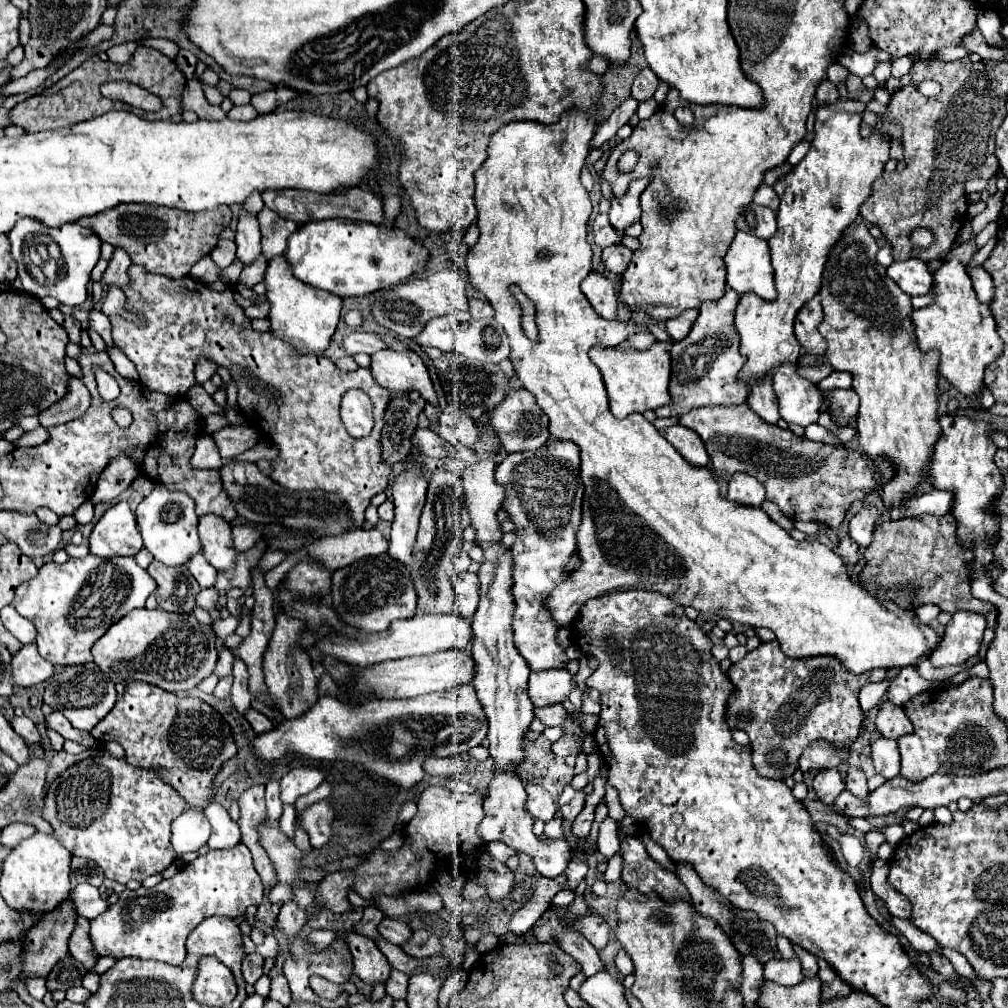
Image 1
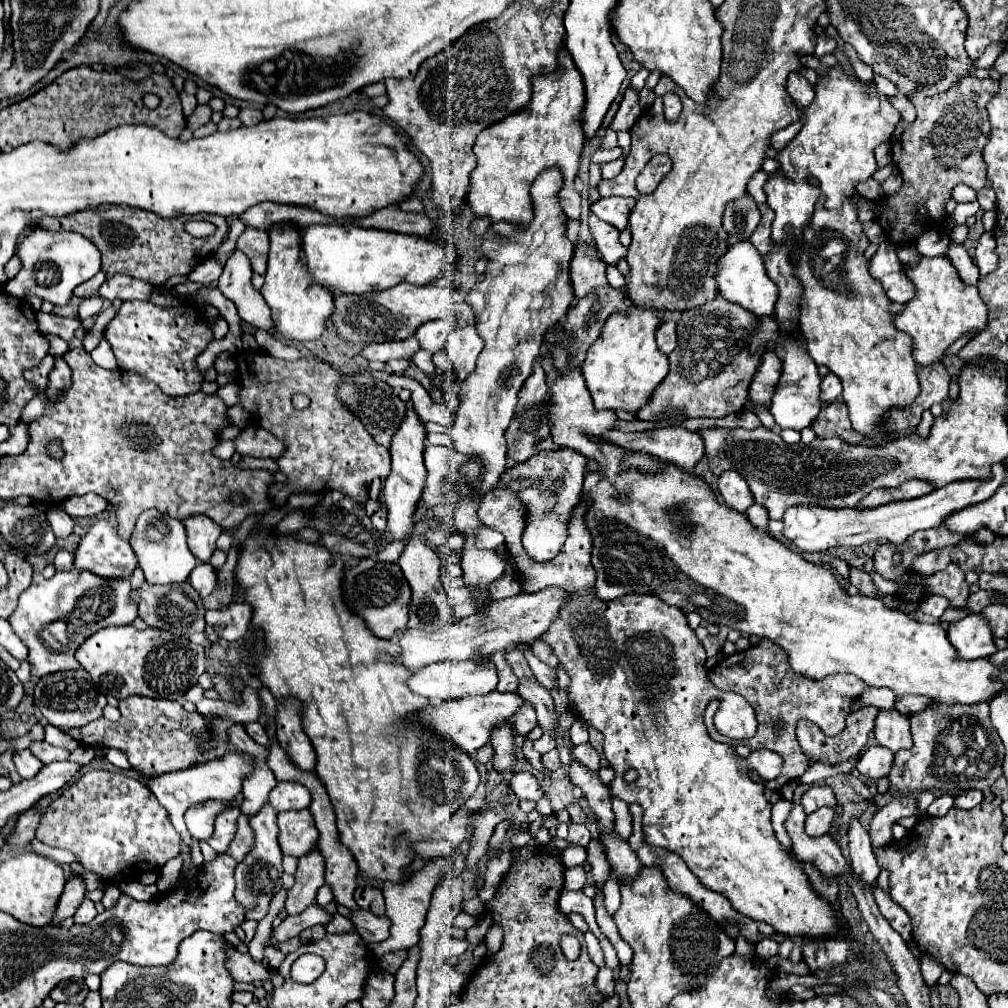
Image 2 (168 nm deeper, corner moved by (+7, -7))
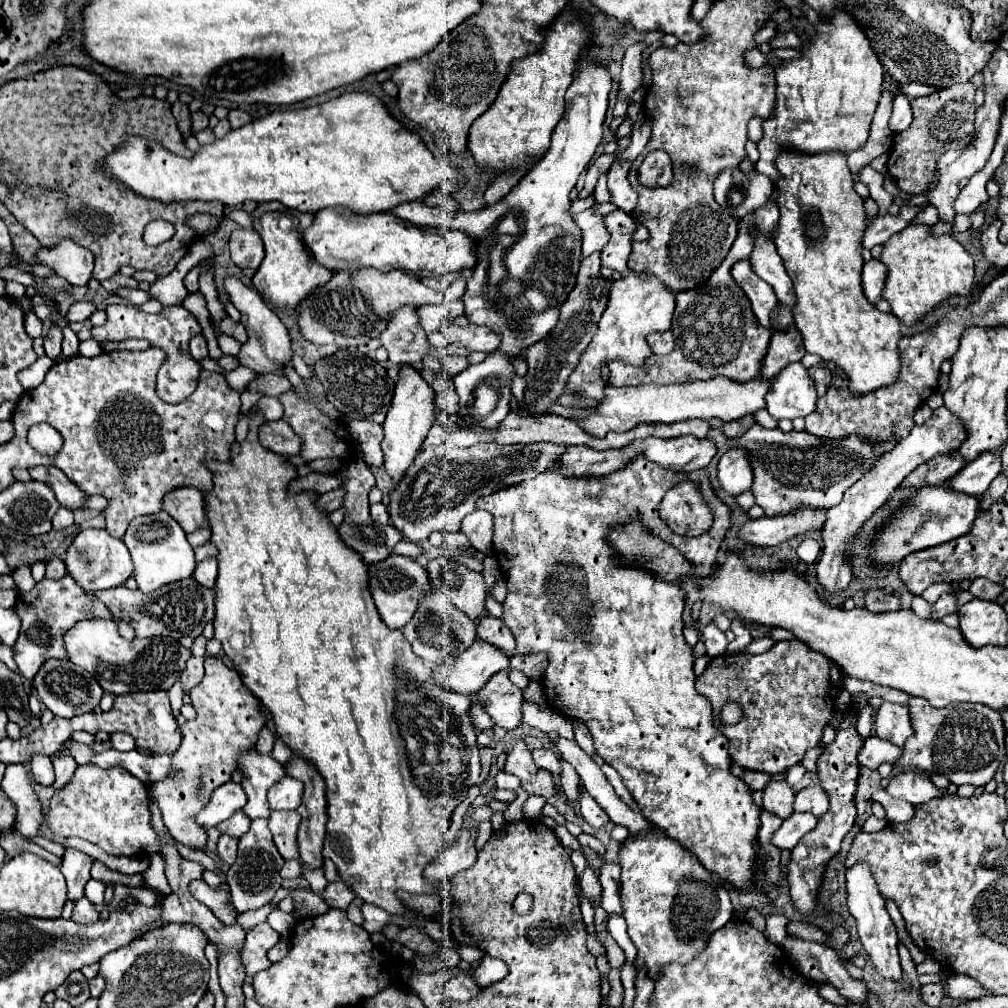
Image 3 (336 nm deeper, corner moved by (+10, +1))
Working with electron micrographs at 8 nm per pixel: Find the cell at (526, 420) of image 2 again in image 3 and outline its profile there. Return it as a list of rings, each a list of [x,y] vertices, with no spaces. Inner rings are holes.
[[[593,253],[593,257],[587,257],[581,261],[579,273],[577,273],[577,285],[569,293],[567,301],[561,305],[561,317],[555,325],[555,329],[543,339],[537,341],[535,345],[527,347],[525,351],[525,361],[527,361],[527,373],[525,373],[525,397],[523,397],[523,407],[527,409],[529,415],[541,417],[547,413],[551,405],[559,401],[559,397],[565,393],[565,385],[573,369],[577,367],[583,351],[591,343],[597,323],[601,319],[601,313],[605,311],[607,299],[609,299],[609,289],[611,289],[611,279],[605,279],[599,273],[601,261],[599,253]]]

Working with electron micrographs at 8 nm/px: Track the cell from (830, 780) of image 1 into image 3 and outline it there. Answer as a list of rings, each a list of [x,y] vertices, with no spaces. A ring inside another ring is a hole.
[[[809,785],[795,795],[795,807],[793,809],[797,813],[809,811],[809,813],[815,813],[817,817],[821,817],[829,809],[829,797],[821,785]]]

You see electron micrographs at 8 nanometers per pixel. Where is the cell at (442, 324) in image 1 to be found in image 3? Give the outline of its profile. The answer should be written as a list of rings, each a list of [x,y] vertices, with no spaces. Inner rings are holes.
[[[455,301],[455,303],[419,307],[419,309],[417,309],[417,315],[419,315],[419,319],[421,319],[421,327],[425,329],[425,333],[433,333],[433,331],[437,331],[443,323],[455,319],[457,315],[463,315],[463,311],[465,311],[463,301]]]

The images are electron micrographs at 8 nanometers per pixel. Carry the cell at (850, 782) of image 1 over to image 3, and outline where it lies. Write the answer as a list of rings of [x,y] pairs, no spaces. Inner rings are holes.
[[[859,861],[847,869],[847,905],[849,905],[851,915],[857,921],[857,931],[859,931],[861,943],[863,943],[865,951],[869,953],[871,961],[875,963],[877,971],[887,979],[901,981],[903,973],[901,973],[899,953],[897,953],[899,937],[897,937],[897,931],[895,931],[895,925],[893,925],[889,913],[885,911],[885,899],[879,893],[877,881],[865,861]]]

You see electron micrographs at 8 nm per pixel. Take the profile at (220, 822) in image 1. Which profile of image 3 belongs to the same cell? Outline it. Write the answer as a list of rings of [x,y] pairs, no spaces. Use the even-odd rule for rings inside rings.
[[[237,811],[233,817],[229,817],[227,821],[219,823],[219,825],[217,825],[217,829],[219,829],[221,833],[231,835],[231,837],[241,837],[243,833],[247,833],[249,823],[251,823],[251,819],[249,819],[243,811]]]

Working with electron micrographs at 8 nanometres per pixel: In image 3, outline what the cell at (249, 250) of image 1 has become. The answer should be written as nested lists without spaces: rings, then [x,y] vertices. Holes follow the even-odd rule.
[[[227,275],[223,285],[225,285],[225,291],[231,297],[231,303],[239,309],[241,323],[245,325],[247,335],[249,335],[249,341],[241,347],[241,351],[237,355],[239,365],[249,367],[257,373],[281,373],[279,367],[289,365],[289,359],[291,359],[291,339],[289,339],[289,333],[287,333],[287,327],[267,307],[267,303],[263,301],[261,295],[255,289],[251,289],[249,285],[245,285],[241,279],[237,279],[235,275]]]

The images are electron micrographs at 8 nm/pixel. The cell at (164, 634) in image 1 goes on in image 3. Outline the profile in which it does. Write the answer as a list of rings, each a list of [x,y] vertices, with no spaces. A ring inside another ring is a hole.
[[[83,621],[73,625],[65,637],[65,649],[69,661],[87,669],[99,685],[113,693],[123,695],[131,691],[169,691],[171,685],[181,677],[191,649],[185,649],[175,637],[149,637],[133,641],[123,639],[117,631],[117,621]]]

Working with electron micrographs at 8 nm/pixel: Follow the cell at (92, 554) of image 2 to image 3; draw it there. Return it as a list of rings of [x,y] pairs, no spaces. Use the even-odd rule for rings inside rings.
[[[83,529],[69,545],[65,553],[65,565],[67,573],[75,577],[75,581],[79,581],[79,585],[83,585],[83,589],[87,591],[117,587],[125,583],[133,573],[131,553],[127,551],[121,539],[111,537],[105,529]]]

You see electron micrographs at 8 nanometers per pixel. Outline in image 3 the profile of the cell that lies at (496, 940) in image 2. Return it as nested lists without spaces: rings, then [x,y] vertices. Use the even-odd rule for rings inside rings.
[[[483,955],[481,963],[471,971],[471,977],[475,979],[475,983],[479,987],[489,987],[489,985],[501,981],[507,973],[509,973],[509,969],[507,969],[505,961],[489,957],[489,955]]]

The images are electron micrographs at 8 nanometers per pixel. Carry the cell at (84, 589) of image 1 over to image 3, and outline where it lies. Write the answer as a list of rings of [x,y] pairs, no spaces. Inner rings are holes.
[[[65,575],[61,579],[43,579],[35,583],[35,587],[27,593],[19,593],[15,613],[21,619],[21,633],[13,647],[15,651],[15,663],[19,667],[19,673],[27,679],[33,679],[39,667],[55,657],[55,659],[67,659],[67,649],[63,645],[65,633],[83,619],[113,619],[111,611],[103,601],[95,597],[93,591],[85,591],[71,575]],[[19,603],[25,609],[19,609]]]

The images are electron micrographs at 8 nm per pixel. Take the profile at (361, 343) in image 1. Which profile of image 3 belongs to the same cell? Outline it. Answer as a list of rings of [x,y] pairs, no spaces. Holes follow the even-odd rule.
[[[403,307],[395,313],[387,329],[379,335],[379,341],[389,351],[389,361],[399,365],[419,365],[429,349],[417,311],[411,307]]]

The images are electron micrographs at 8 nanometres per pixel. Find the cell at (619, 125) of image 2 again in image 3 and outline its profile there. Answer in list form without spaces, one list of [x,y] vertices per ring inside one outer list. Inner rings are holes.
[[[635,43],[627,49],[625,59],[623,59],[623,71],[621,71],[621,87],[619,87],[619,97],[627,101],[627,105],[633,105],[631,95],[641,87],[643,83],[643,69],[641,69],[641,53],[647,45]]]

